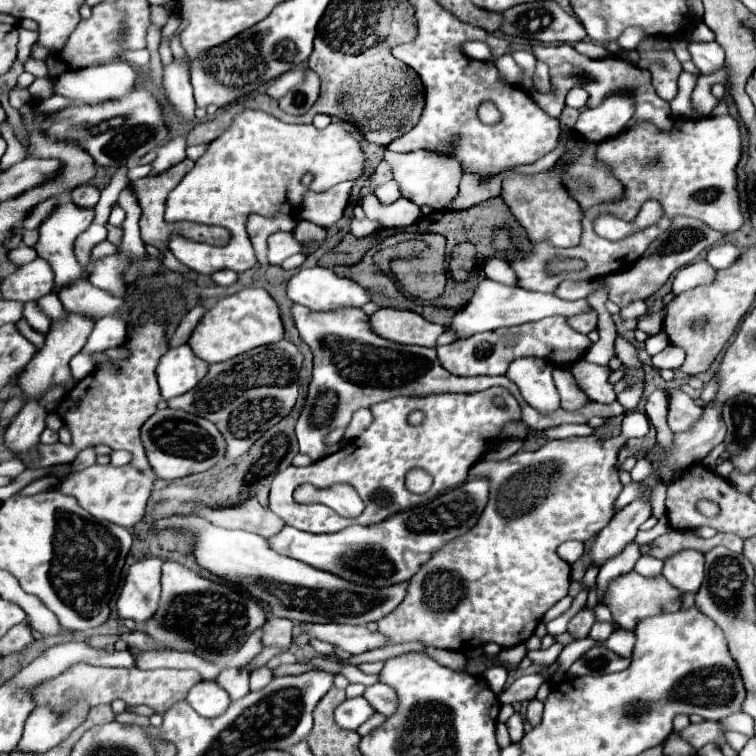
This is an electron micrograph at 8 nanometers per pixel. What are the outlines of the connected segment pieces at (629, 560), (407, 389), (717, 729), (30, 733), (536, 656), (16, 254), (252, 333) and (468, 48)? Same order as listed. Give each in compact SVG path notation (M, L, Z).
M632 542L626 546L626 550L622 554L618 554L616 558L612 558L610 562L606 562L600 572L598 572L598 578L596 578L596 594L598 594L598 604L604 604L604 594L612 582L612 578L618 578L622 574L628 574L632 572L636 560L640 558L640 550L638 550L638 544Z
M294 304L294 322L298 326L300 338L310 346L314 354L312 380L308 386L306 404L296 424L296 438L300 442L300 452L308 454L312 460L322 458L322 438L334 428L346 428L352 420L352 414L360 408L370 408L378 402L390 400L394 396L430 396L444 392L480 392L492 386L506 388L522 408L522 422L526 422L532 430L544 430L558 424L588 424L592 416L620 416L624 408L614 404L586 402L580 410L564 410L558 408L550 414L540 414L532 406L524 402L520 390L506 376L474 376L462 378L448 374L438 358L436 348L422 346L406 346L378 336L370 328L370 316L362 308L338 310L338 312L314 312L300 304Z
M704 720L700 724L690 724L688 728L684 728L680 732L680 736L686 740L696 750L700 750L702 746L706 746L708 742L716 742L724 736L724 726L720 722L710 722Z
M76 706L68 718L54 718L50 710L38 708L34 710L24 726L24 734L16 746L20 752L30 752L30 754L42 754L48 752L50 748L58 746L68 734L78 728L88 714L88 706Z
M556 642L556 644L552 644L548 650L528 650L526 656L528 656L534 664L538 664L538 666L550 666L550 664L556 662L556 658L558 658L558 654L562 652L562 648L564 648L564 644Z
M22 244L22 246L18 246L18 248L14 248L14 250L8 252L8 260L10 260L10 262L16 262L16 264L32 262L32 260L36 260L36 250Z
M244 288L232 296L220 298L198 322L196 330L192 332L188 344L198 358L206 362L224 362L238 354L244 354L252 348L274 344L284 338L284 326L280 318L278 304L264 288Z
M464 42L462 44L462 52L468 54L468 58L474 58L474 60L488 60L492 58L492 50L486 42Z

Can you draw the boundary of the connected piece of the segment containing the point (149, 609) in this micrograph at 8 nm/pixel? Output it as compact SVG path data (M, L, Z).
M160 558L138 560L130 566L124 586L116 600L116 612L120 620L134 620L136 624L148 622L160 600Z

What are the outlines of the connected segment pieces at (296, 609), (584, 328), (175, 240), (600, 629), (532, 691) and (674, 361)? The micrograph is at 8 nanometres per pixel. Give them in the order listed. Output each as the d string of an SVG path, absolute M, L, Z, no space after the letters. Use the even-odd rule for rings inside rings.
M168 518L154 524L154 528L186 528L196 534L196 560L200 566L210 572L246 588L252 598L268 602L272 614L278 618L288 618L292 622L336 622L336 624L368 624L378 622L390 614L406 596L410 580L398 582L384 588L372 588L344 580L332 572L318 570L300 560L282 556L268 546L268 540L246 532L246 530L228 530L210 524L204 518Z
M594 310L588 312L588 314L582 314L582 316L576 316L576 318L570 318L568 320L568 324L576 332L580 332L580 334L588 334L588 332L596 330L596 322L598 322L598 318L596 318L596 312Z
M244 110L234 116L230 128L224 130L222 136L218 136L214 142L208 144L206 152L196 160L194 168L170 192L170 196L166 200L166 214L164 214L166 222L188 220L188 222L200 222L200 224L208 224L208 226L224 226L232 232L232 240L228 242L228 246L217 247L194 242L188 238L180 238L180 236L172 236L170 250L182 264L190 266L192 270L196 270L200 274L214 274L216 270L224 270L224 268L230 268L236 272L246 272L248 268L256 266L254 248L252 248L252 242L246 232L248 214L274 216L284 210L290 210L284 214L296 216L296 210L298 210L306 192L310 192L310 190L326 192L328 188L332 188L334 184L338 184L342 180L356 180L364 172L364 164L366 164L366 156L364 156L362 144L342 126L340 120L332 120L330 126L318 130L312 124L284 124L282 120L274 118L272 114L268 114L264 110ZM308 170L314 174L314 182L310 184L310 188L308 186L304 188L304 186L300 186L300 178Z
M594 622L592 630L590 630L590 638L598 640L598 642L604 642L608 640L608 636L614 632L614 626L608 624L608 622Z
M530 674L530 676L520 676L518 680L514 680L502 694L498 694L498 700L502 704L514 704L514 702L526 702L536 698L538 686L544 682L544 678L538 674Z
M666 346L660 354L656 354L652 358L652 366L658 368L658 370L676 370L684 364L684 350L678 348L678 346Z

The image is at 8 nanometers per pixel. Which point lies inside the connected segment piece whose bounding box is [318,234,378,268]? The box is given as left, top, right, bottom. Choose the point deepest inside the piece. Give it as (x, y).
(350, 251)

